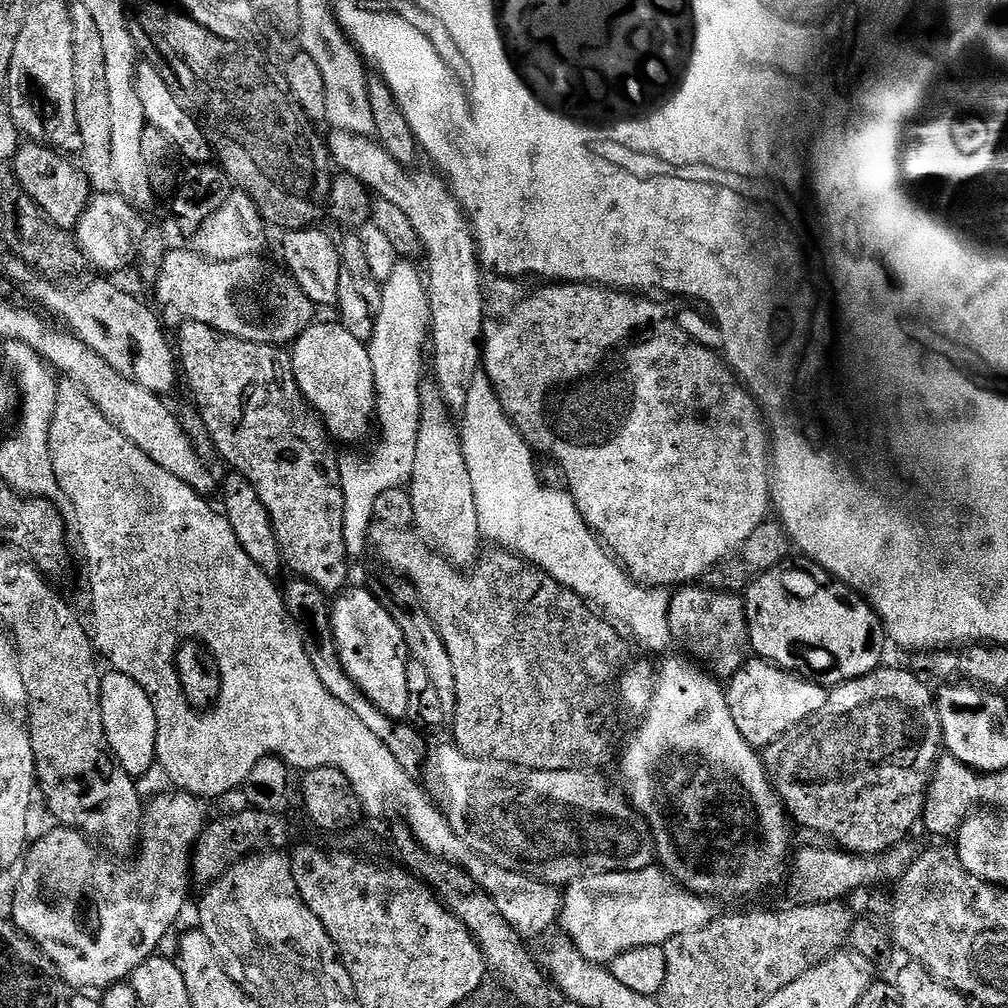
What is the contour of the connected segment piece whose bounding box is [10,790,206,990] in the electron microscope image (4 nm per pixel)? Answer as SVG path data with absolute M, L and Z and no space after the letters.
M169 790L155 797L143 809L138 855L131 861L133 864L129 868L123 868L120 865L123 863L113 862L107 855L100 856L101 849L83 832L74 828L56 826L53 832L46 833L33 848L31 845L27 849L22 860L24 873L12 896L10 919L16 929L27 936L41 953L48 955L49 962L53 964L51 967L59 979L61 976L72 988L100 988L99 990L107 990L113 984L127 981L142 959L142 953L136 949L140 944L140 936L136 933L136 923L139 920L144 920L143 955L157 955L159 948L156 947L175 926L176 919L188 900L188 888L193 887L192 851L204 833L206 817L203 807L205 805L197 797L179 790Z

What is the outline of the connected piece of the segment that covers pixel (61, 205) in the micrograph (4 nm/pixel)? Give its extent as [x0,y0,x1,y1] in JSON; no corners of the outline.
[10,142,90,229]

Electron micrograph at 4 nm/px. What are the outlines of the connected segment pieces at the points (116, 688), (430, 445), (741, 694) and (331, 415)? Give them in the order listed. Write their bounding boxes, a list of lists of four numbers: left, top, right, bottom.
[[100,671,158,778],[406,391,482,570],[726,662,829,750],[290,322,375,445]]

